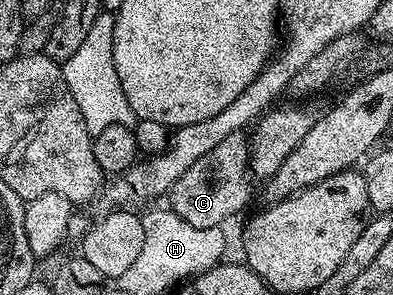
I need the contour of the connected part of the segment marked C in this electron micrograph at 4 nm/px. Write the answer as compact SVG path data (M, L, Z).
M233 132L224 142L208 150L204 158L196 158L196 162L176 178L168 193L168 204L191 226L221 228L225 220L245 210L250 200L250 180L250 141L242 132Z

